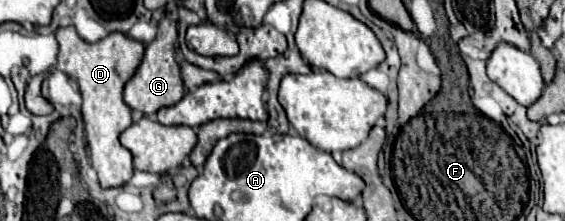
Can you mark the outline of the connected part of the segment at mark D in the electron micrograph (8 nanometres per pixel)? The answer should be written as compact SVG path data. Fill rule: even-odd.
M73 25L59 27L57 33L59 43L59 59L55 69L73 77L79 85L83 97L83 121L85 121L85 137L89 145L89 159L93 169L99 175L103 187L121 187L133 175L133 161L131 153L119 143L119 133L131 125L131 107L123 101L123 85L135 73L145 45L141 41L131 39L125 33L109 33L99 43L87 43L79 37Z

